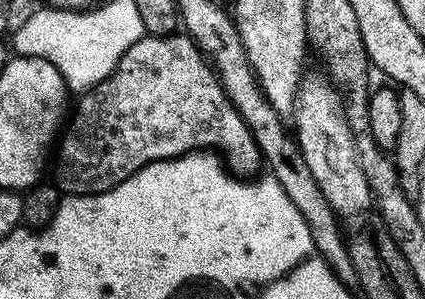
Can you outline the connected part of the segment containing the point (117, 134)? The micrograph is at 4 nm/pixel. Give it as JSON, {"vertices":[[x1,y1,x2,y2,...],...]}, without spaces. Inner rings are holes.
{"vertices":[[187,33,145,34,133,46,126,48,109,78,91,86,77,98,80,99,77,102,75,99,74,109,59,135,58,149,54,154,54,182,65,195,101,194,113,190,151,162,164,162,167,158,179,158,193,152,215,152,236,176,255,175,255,170,262,166,260,149,246,120,242,120,235,104,228,99,212,63]]}

